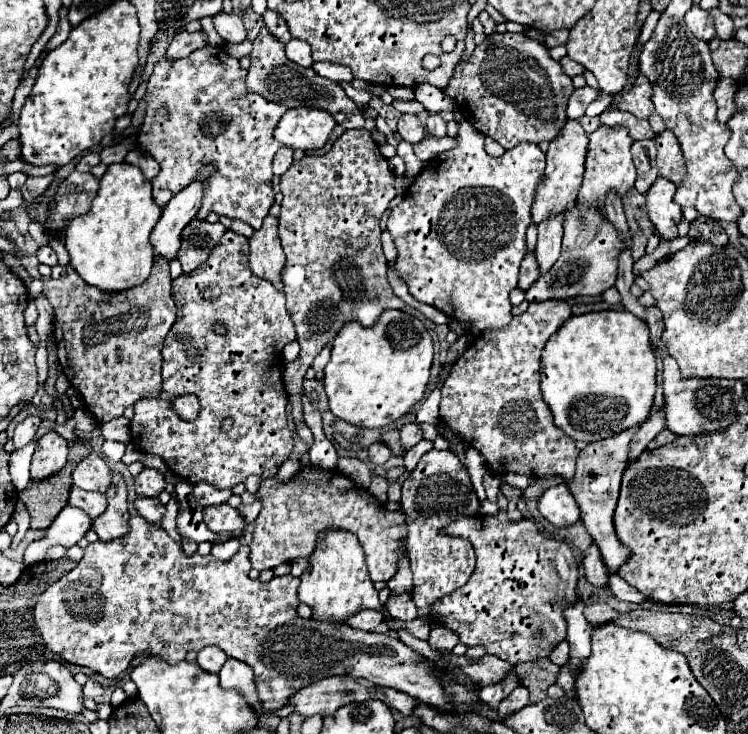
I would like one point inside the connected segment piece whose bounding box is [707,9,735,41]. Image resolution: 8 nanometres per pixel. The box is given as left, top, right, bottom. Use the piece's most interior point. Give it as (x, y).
(723, 23)

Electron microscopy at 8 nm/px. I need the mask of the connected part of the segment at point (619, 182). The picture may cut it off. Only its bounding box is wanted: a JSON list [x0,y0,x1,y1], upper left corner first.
[577,125,635,209]

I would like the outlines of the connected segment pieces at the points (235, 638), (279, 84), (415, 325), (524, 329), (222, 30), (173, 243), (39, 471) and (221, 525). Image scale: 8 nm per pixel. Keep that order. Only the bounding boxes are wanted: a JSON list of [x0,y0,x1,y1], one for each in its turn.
[[33,515,467,713],[247,27,365,129],[323,309,433,429],[439,301,579,479],[213,13,247,43],[151,163,215,259],[31,433,69,479],[203,503,247,539]]

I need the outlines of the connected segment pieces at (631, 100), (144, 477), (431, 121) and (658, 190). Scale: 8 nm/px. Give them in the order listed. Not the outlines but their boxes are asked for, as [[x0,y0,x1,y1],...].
[[619,75,655,119],[135,469,165,497],[425,113,447,137],[645,177,683,239]]

